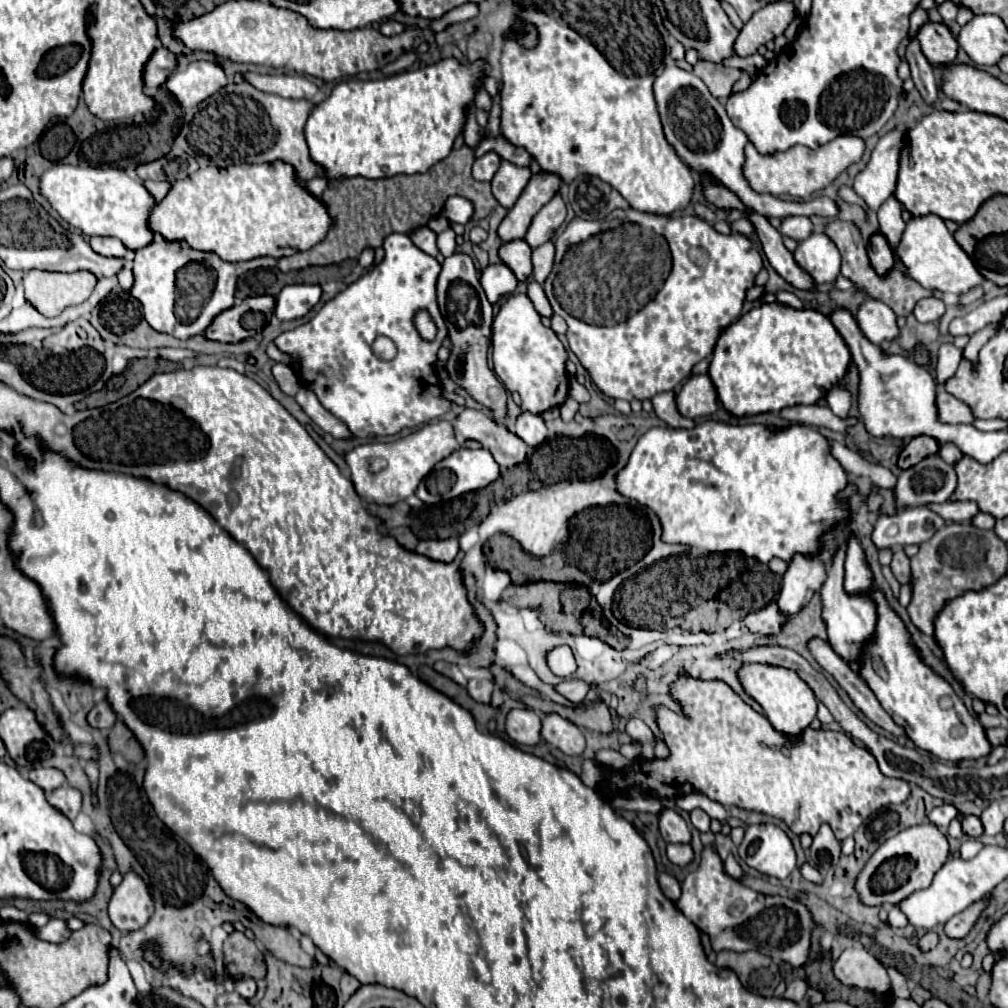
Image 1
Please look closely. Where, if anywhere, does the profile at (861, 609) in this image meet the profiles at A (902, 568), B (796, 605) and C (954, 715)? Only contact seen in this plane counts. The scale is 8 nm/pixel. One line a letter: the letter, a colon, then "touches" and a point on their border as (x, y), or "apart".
A: apart
B: touches (830, 564)
C: touches (858, 594)

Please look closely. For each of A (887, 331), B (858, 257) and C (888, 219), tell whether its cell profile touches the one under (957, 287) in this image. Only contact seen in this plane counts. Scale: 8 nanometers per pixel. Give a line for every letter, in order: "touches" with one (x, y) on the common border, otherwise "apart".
A: apart
B: touches (918, 282)
C: touches (896, 250)

